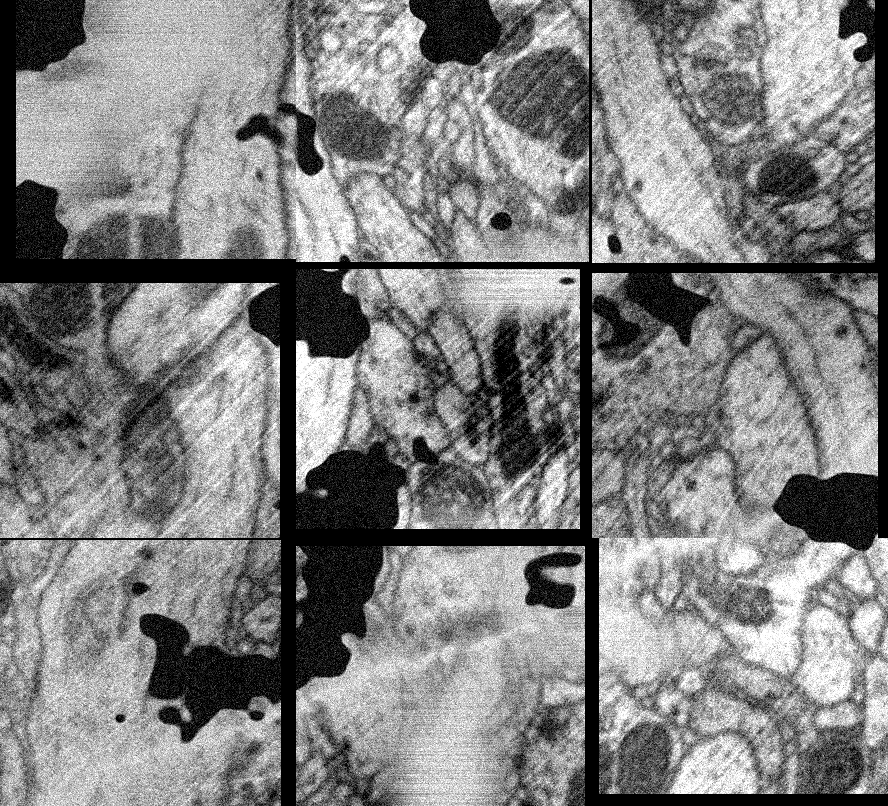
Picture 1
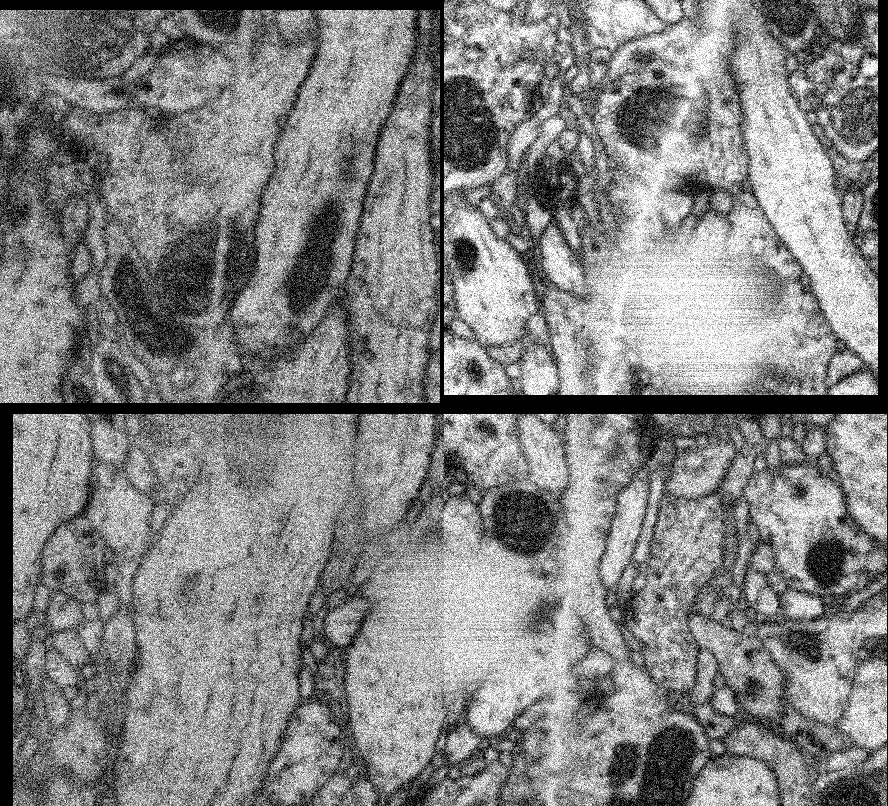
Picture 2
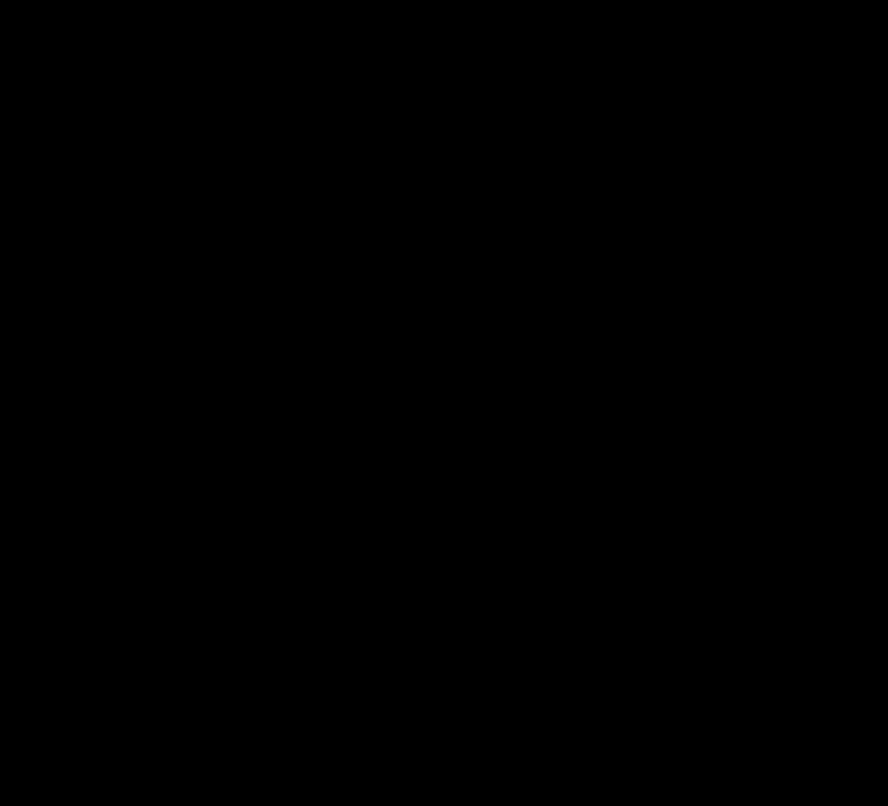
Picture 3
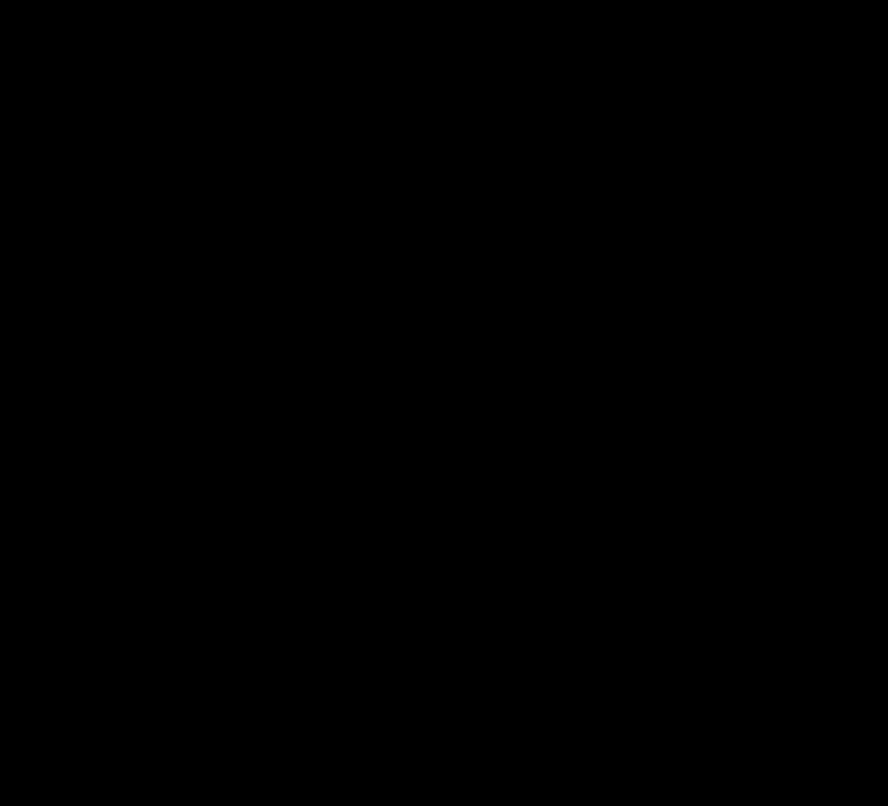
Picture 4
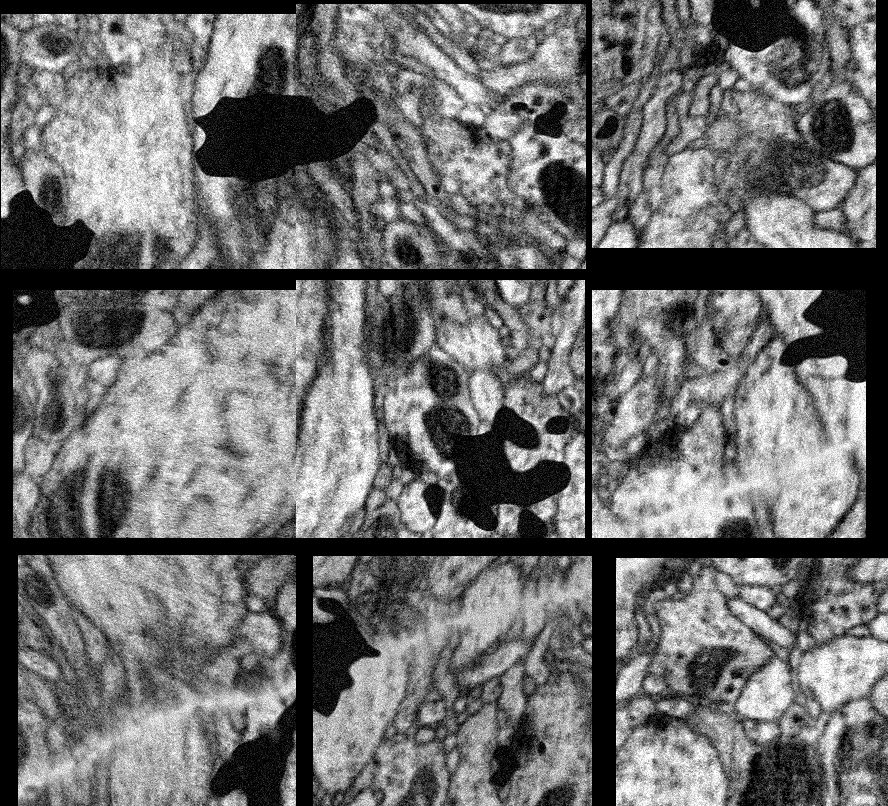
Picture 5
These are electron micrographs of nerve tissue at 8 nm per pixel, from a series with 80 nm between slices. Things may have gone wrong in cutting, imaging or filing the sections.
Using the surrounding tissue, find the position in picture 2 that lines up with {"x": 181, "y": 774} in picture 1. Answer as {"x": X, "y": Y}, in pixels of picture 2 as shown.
{"x": 232, "y": 775}

